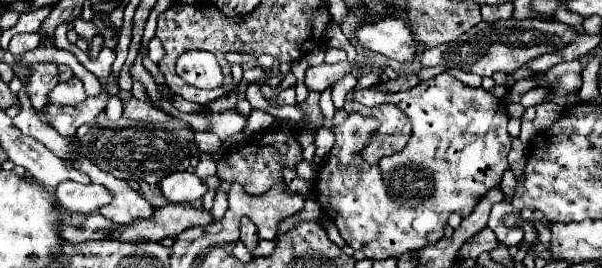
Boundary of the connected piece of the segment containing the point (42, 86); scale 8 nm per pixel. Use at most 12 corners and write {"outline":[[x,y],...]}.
{"outline":[[32,65],[28,97],[36,111],[58,83],[56,65]]}

